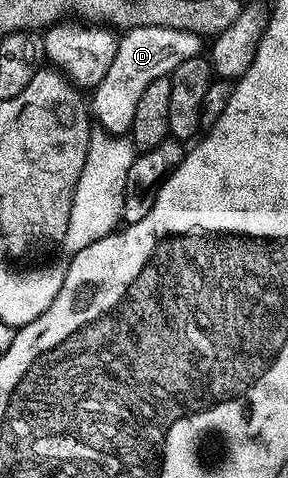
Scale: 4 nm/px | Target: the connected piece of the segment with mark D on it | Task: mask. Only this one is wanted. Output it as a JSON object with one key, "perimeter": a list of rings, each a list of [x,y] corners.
{"perimeter":[[[145,26],[125,31],[118,39],[116,56],[104,80],[92,91],[92,112],[96,122],[107,134],[129,135],[132,116],[136,116],[136,104],[140,95],[152,80],[167,77],[184,60],[199,57],[204,50],[204,38],[201,34],[180,32],[176,28]]]}

